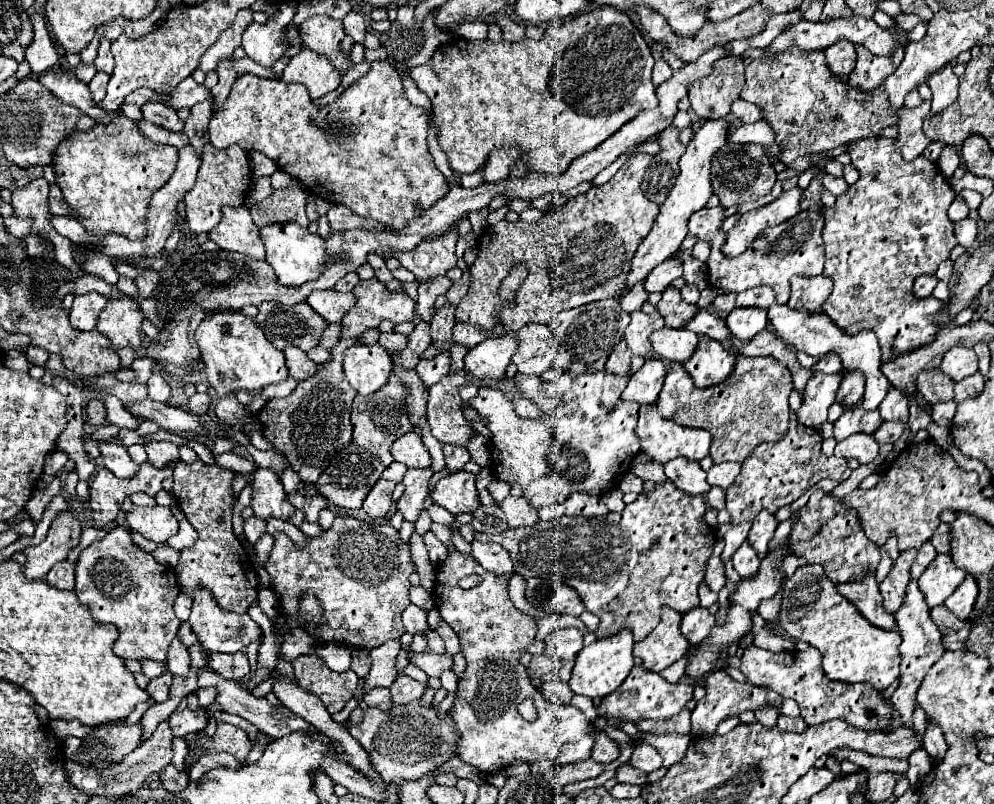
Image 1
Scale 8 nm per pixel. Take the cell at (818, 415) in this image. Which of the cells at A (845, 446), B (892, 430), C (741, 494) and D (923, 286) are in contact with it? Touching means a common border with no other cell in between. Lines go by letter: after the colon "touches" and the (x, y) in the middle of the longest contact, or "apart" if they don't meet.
A: apart
B: apart
C: touches (804, 424)
D: apart

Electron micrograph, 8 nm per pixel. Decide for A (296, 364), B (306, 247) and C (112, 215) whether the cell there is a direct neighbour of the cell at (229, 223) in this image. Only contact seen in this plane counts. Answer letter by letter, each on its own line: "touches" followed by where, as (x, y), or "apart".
A: apart
B: touches (262, 242)
C: apart

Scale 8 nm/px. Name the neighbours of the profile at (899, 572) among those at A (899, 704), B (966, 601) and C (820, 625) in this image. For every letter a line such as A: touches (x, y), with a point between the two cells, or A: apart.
A: touches (903, 597)
B: apart
C: apart

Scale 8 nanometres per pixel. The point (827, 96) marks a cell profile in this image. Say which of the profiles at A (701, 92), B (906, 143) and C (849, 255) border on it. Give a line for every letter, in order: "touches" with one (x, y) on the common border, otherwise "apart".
A: touches (743, 83)
B: touches (899, 116)
C: touches (861, 138)

